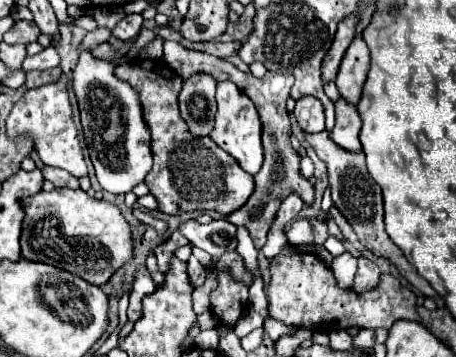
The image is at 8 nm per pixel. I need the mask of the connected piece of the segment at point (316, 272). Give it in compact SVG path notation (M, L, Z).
M290 243L286 245L286 249L282 249L280 257L268 261L268 273L270 273L270 281L266 291L270 299L268 305L270 317L290 327L330 333L330 331L350 329L350 327L388 329L398 319L418 321L416 295L390 273L382 273L380 283L370 291L358 293L354 289L344 289L338 285L332 269L316 253L298 251Z

